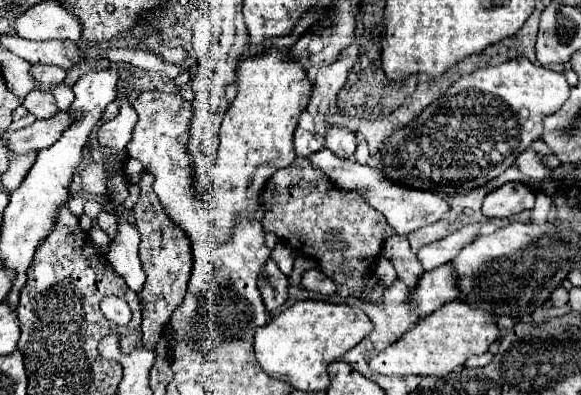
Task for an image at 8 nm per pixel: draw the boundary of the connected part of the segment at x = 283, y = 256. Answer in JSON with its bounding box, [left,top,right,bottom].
[272,241,294,275]

